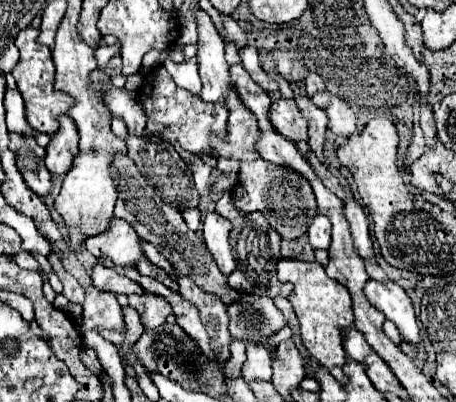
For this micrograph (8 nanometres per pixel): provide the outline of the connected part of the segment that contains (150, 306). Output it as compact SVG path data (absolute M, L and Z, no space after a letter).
M129 295L129 305L139 313L143 329L155 329L171 315L171 305L157 295Z

